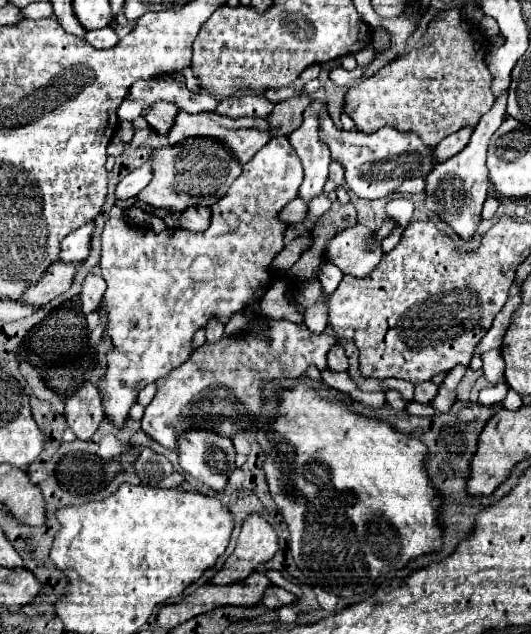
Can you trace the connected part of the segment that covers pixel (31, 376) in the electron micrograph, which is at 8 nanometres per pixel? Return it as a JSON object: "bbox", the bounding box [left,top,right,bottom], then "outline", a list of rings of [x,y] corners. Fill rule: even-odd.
{"bbox":[20,361,64,413],"outline":[[[20,361],[20,373],[22,373],[22,377],[24,377],[26,383],[28,383],[28,387],[32,389],[32,393],[34,393],[38,399],[50,401],[52,407],[54,407],[54,411],[56,411],[56,413],[62,413],[62,403],[64,403],[64,401],[60,399],[58,393],[50,391],[50,389],[44,385],[44,381],[40,379],[40,373],[38,373],[28,361]]]}

